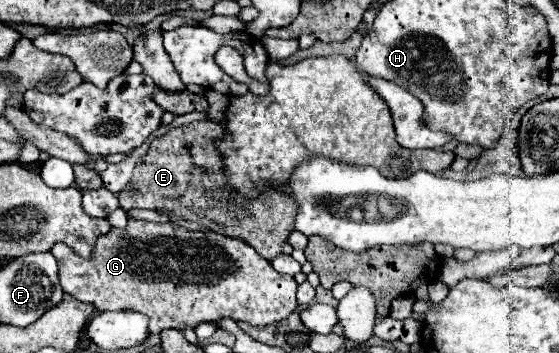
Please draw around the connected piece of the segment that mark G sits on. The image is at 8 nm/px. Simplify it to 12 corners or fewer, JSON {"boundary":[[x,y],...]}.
{"boundary":[[130,218],[90,260],[50,252],[66,294],[154,334],[270,326],[298,284],[246,242]]}

